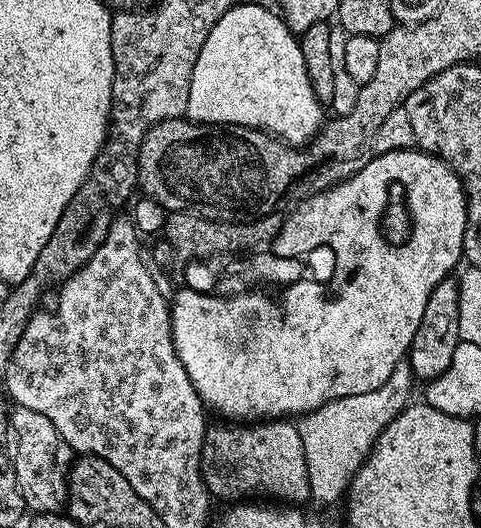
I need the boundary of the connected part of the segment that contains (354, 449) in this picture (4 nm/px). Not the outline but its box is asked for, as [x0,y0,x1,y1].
[297,360,415,508]

